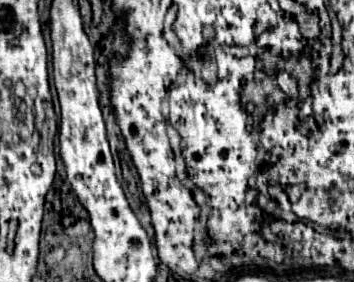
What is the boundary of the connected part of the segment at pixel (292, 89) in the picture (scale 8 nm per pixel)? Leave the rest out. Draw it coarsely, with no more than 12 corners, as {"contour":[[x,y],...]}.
{"contour":[[286,71],[277,76],[279,87],[289,100],[296,93],[297,82]]}

